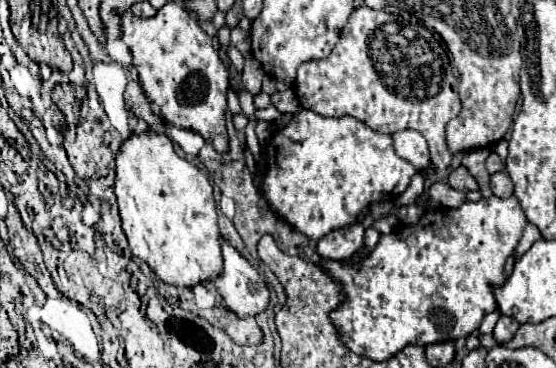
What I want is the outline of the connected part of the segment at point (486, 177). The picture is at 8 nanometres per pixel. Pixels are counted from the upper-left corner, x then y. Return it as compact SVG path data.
M476 149L476 151L464 153L464 159L462 159L462 165L478 181L482 197L490 197L492 195L492 189L490 189L490 173L486 171L486 165L484 165L486 159L488 159L488 155L490 155L490 149Z

